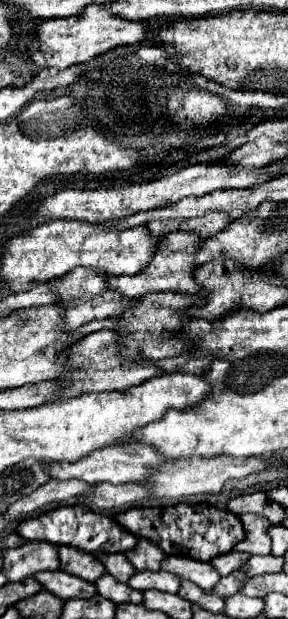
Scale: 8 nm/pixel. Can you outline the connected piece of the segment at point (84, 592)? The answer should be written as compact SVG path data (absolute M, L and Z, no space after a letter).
M45 571L45 573L35 573L35 579L43 585L43 589L51 591L53 595L61 597L63 601L67 599L91 599L97 589L93 583L79 579L75 575L69 575L65 571Z

